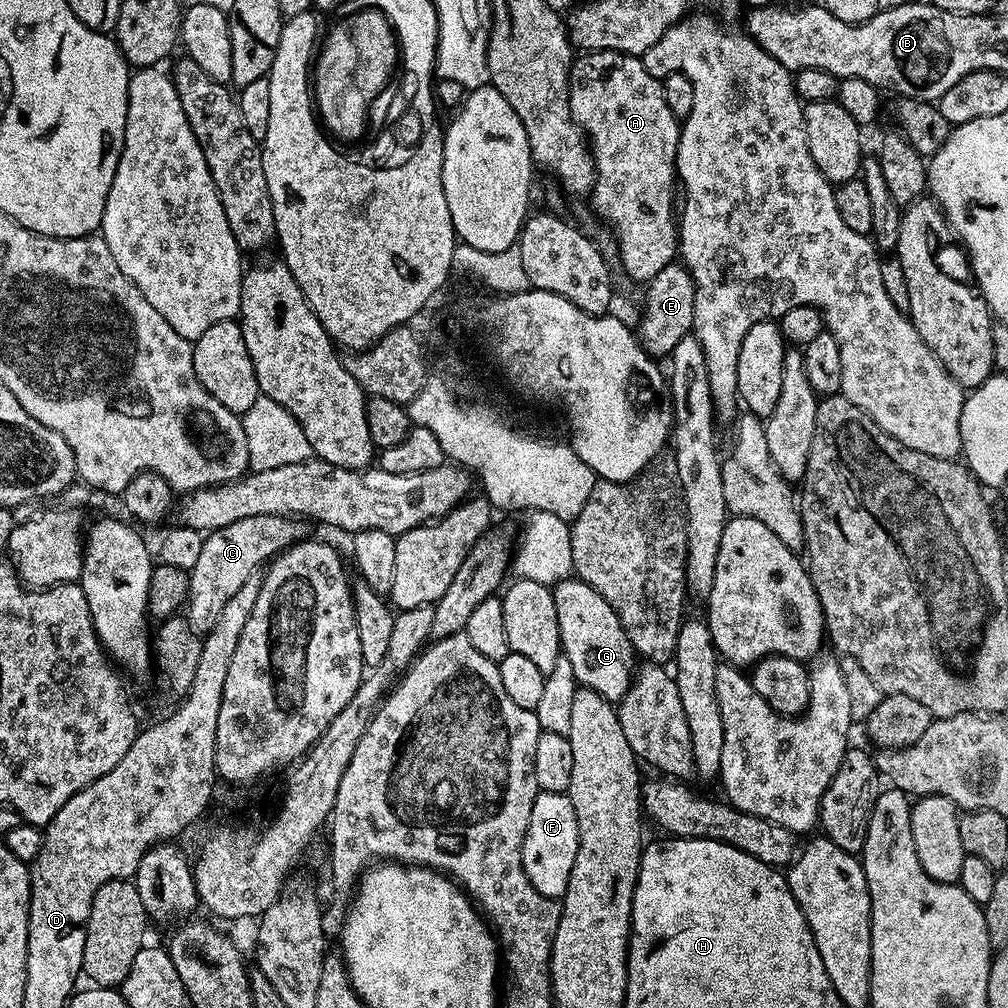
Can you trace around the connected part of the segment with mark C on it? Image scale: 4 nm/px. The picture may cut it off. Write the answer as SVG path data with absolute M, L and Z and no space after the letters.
M251 516L230 526L207 533L198 562L188 572L188 603L186 615L197 633L211 630L218 622L218 614L230 602L230 597L246 582L246 578L257 575L260 563L271 561L273 557L291 548L293 544L309 535L309 521L291 516Z

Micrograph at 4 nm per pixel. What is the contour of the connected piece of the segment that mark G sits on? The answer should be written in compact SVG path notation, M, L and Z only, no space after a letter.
M579 578L561 580L552 588L552 597L554 610L558 610L560 651L570 658L577 685L602 694L602 698L607 700L620 701L632 684L634 653L622 622L618 622L618 614L614 614L610 602L606 602L598 590Z

